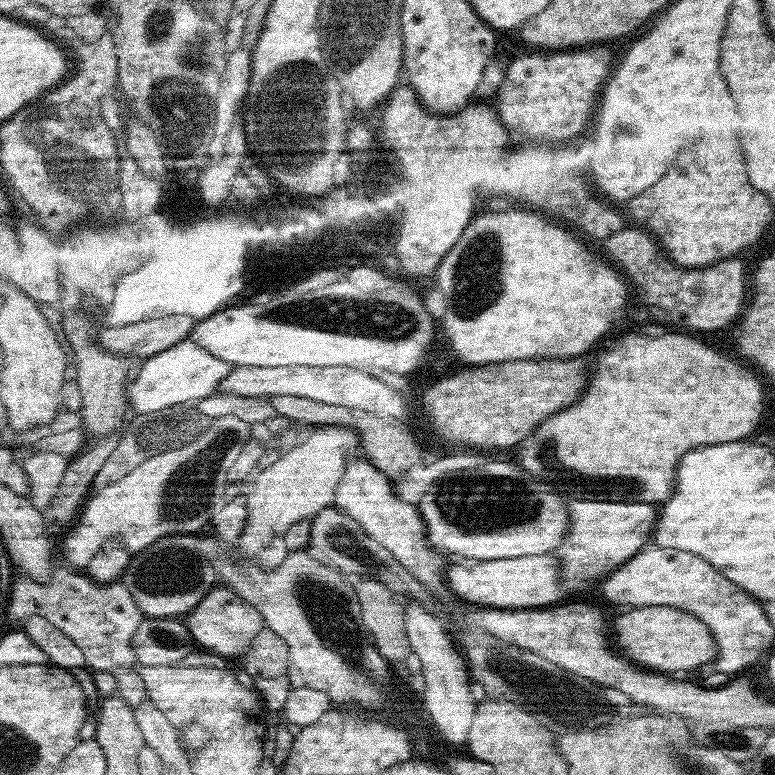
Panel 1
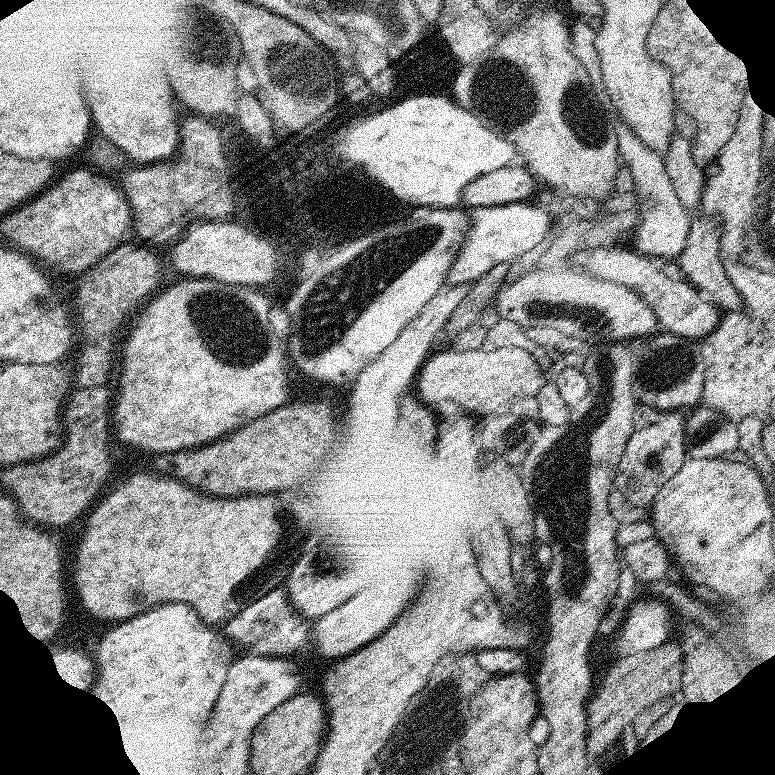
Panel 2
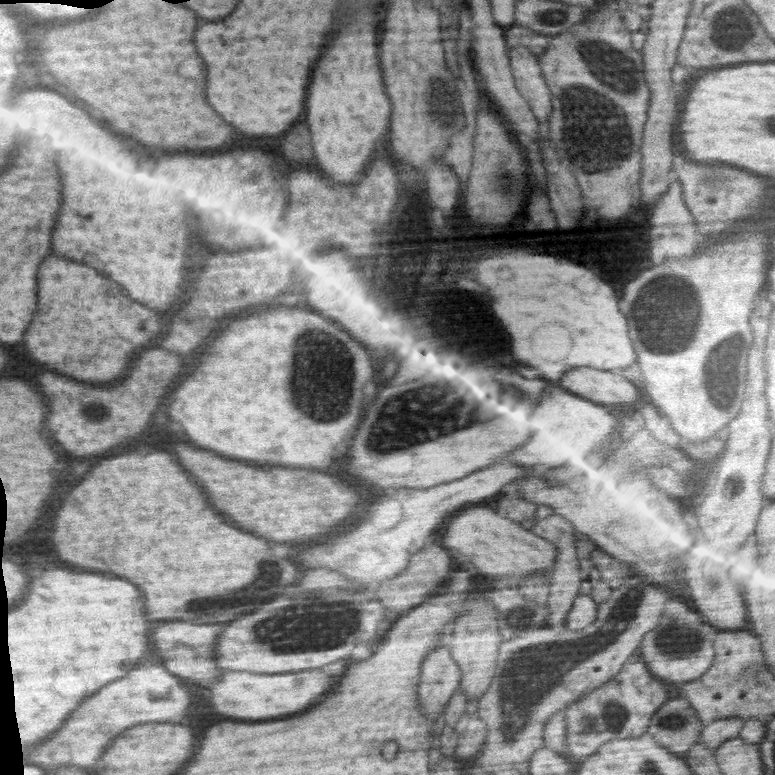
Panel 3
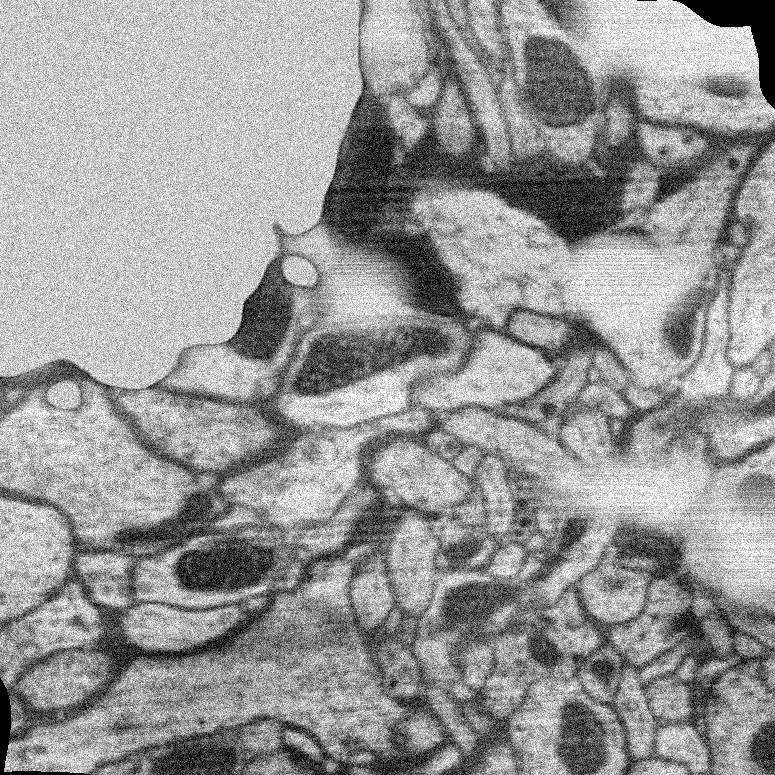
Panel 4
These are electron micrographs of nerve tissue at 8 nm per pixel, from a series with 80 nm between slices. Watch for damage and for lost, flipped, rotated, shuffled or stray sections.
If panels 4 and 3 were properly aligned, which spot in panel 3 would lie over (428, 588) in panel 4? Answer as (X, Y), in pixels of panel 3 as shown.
(495, 648)

